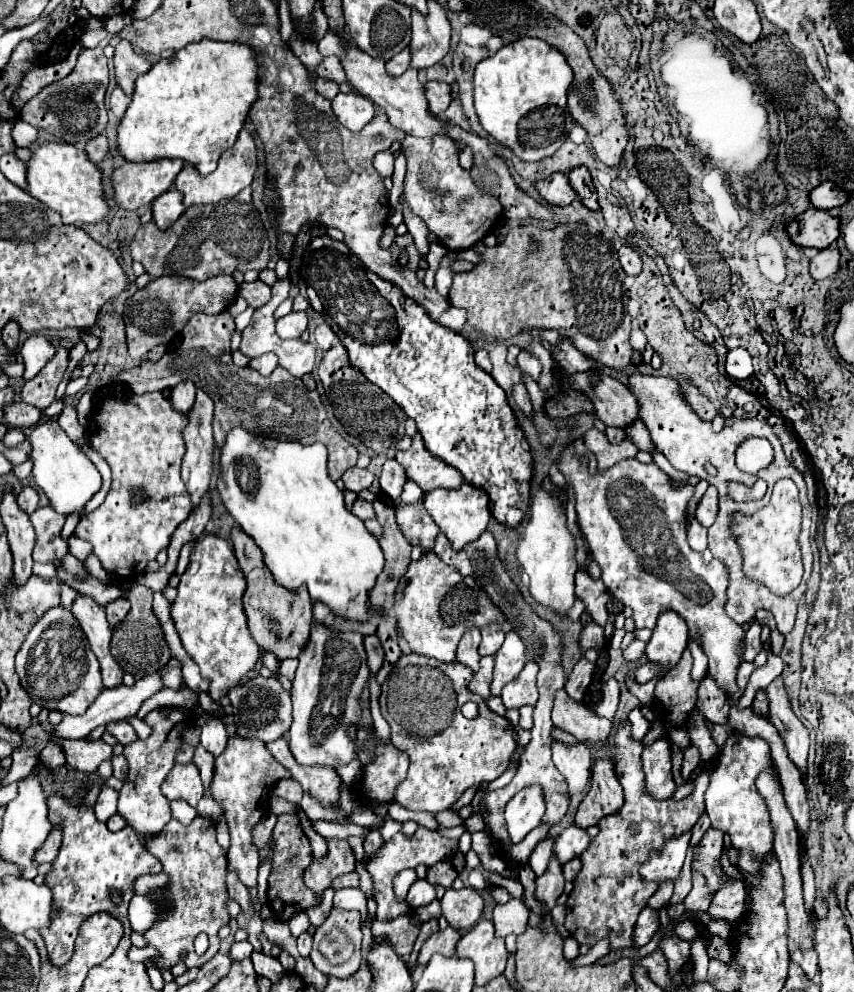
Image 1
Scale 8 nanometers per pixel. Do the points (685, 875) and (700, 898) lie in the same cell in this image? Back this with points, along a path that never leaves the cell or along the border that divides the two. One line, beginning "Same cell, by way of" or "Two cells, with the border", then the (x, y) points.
Two cells, with the border (683, 903), (684, 899), (688, 896), (688, 893), (690, 893), (692, 888), (693, 872)

